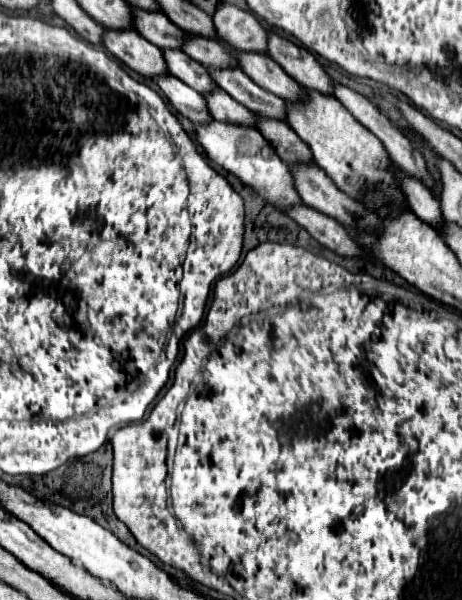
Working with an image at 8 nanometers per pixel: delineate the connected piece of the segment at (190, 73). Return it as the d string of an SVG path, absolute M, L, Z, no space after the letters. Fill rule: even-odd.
M162 49L168 69L174 77L178 77L180 81L184 81L186 85L190 85L192 89L196 89L198 93L208 93L208 89L212 89L212 85L216 85L216 81L212 81L212 77L208 77L208 73L204 73L204 67L196 61L192 61L184 51L172 51L172 49Z

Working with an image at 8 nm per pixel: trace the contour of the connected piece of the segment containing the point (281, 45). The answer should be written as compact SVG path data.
M270 33L268 55L302 87L316 89L326 97L334 97L334 85L330 75L318 63L318 59L304 47L296 47L292 41Z

